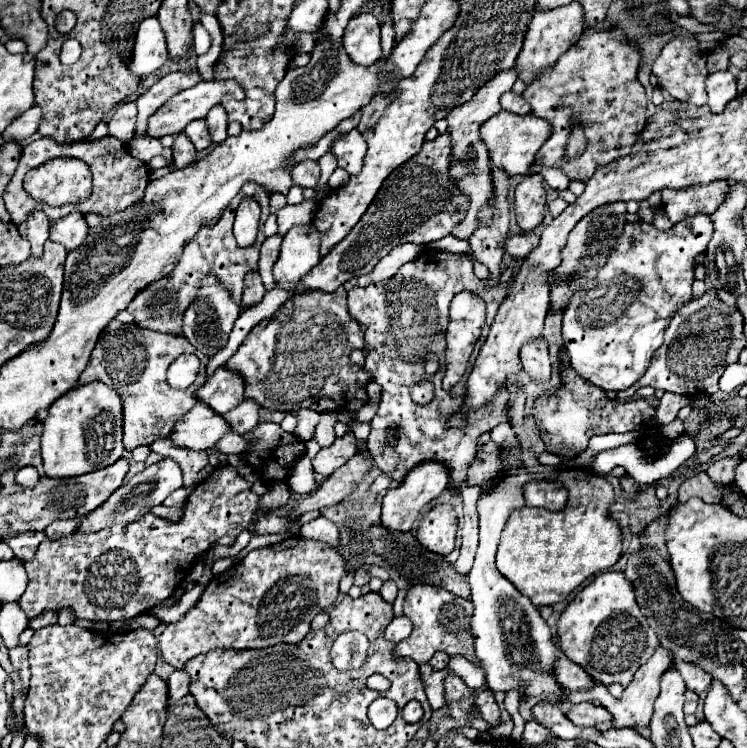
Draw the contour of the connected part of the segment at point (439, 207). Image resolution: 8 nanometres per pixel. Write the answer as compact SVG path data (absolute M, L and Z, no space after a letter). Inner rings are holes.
M440 134L434 140L424 142L422 150L416 156L398 166L384 180L376 198L372 200L364 216L358 220L358 224L352 228L352 232L348 232L348 236L340 244L336 244L328 252L328 256L320 260L318 266L312 268L312 272L298 284L296 292L334 292L346 280L356 278L358 274L368 274L376 266L376 262L386 256L394 246L406 242L428 244L442 236L448 236L468 208L468 202L460 196L456 186L450 186L450 148L450 136Z

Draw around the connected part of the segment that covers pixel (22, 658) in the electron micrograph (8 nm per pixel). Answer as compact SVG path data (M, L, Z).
M16 646L10 650L10 662L12 666L20 672L20 680L24 684L24 696L26 696L26 688L28 688L28 680L30 680L30 668L28 668L28 650L26 646Z

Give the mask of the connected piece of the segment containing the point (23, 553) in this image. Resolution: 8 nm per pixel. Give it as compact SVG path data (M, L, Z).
M22 532L16 536L4 536L4 542L14 550L14 554L20 560L30 560L44 538L46 538L44 532Z

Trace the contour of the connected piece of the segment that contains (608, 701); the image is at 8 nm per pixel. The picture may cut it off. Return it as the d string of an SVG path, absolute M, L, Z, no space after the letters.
M656 648L656 652L652 654L652 658L638 668L638 672L634 674L634 680L624 688L622 698L614 698L602 684L598 684L596 688L588 690L588 692L586 692L586 690L580 690L580 692L570 692L570 690L568 690L564 696L570 698L570 702L574 702L574 704L578 704L580 698L596 698L596 700L600 700L600 704L602 704L604 708L608 708L608 710L612 712L612 716L614 716L614 720L616 720L616 728L642 730L642 728L648 728L648 724L650 724L654 700L656 700L656 696L658 696L658 692L660 692L660 676L670 668L672 662L674 662L672 652L668 652L666 648Z

